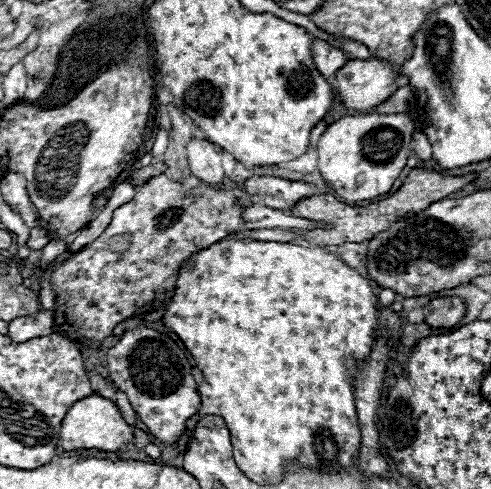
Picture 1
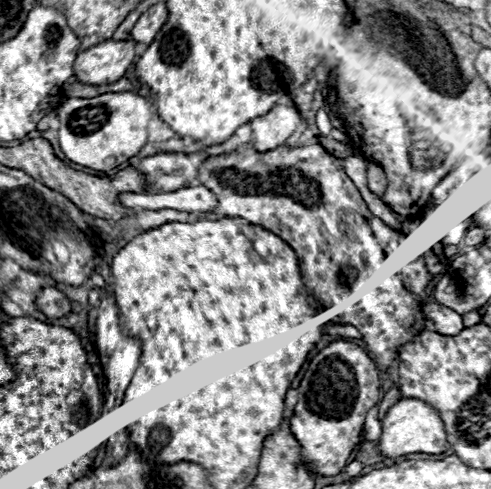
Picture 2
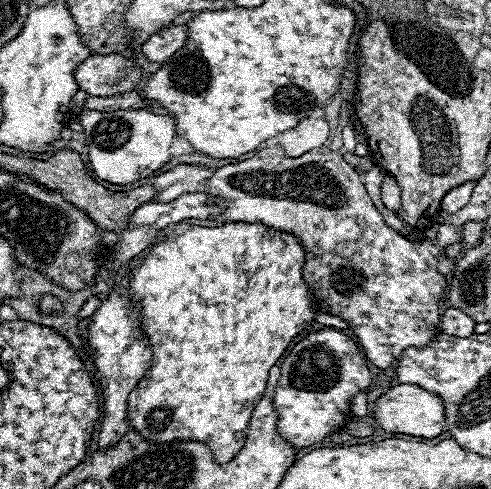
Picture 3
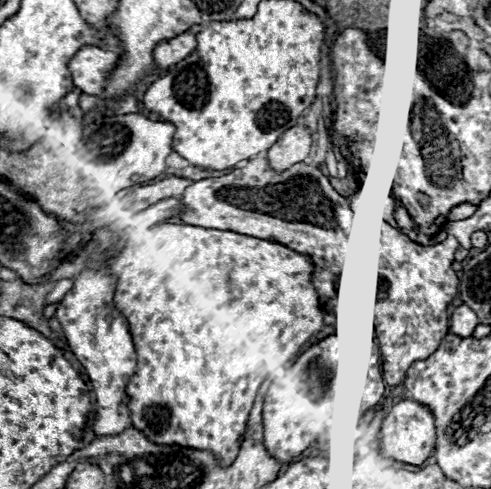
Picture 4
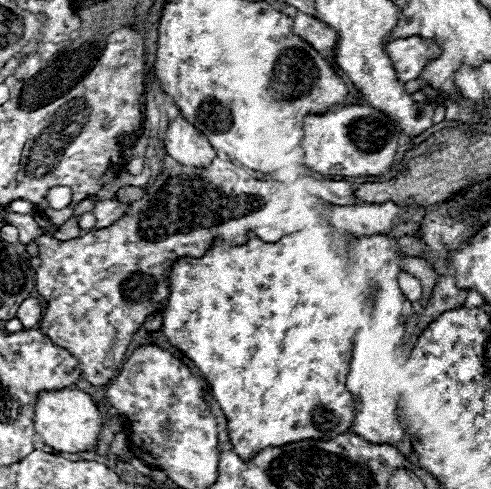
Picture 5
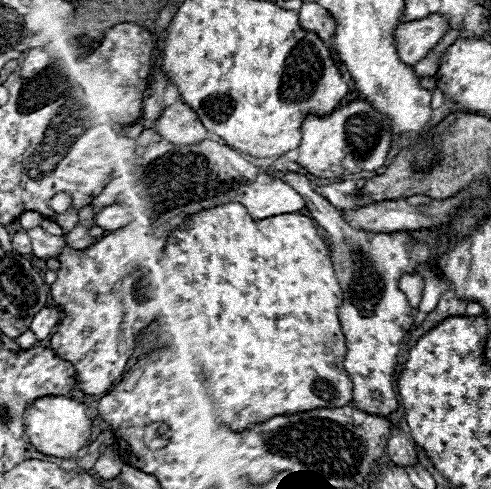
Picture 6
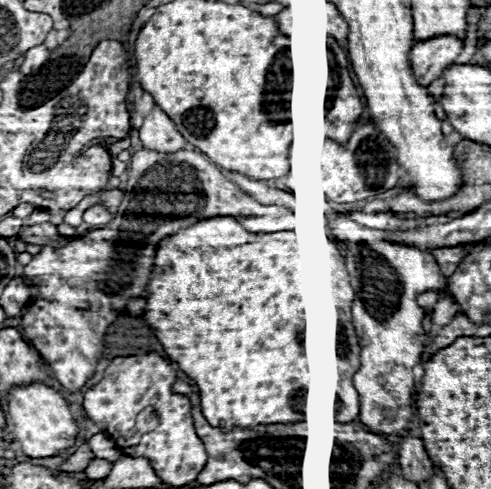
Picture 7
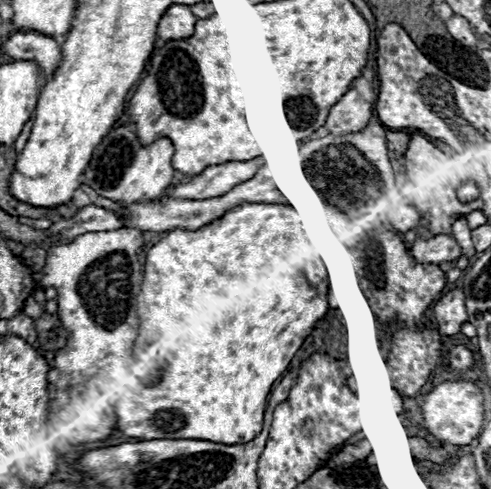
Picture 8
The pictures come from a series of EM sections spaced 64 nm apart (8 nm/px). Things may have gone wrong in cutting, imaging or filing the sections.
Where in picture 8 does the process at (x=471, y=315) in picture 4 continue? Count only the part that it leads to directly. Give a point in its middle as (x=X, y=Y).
(x=449, y=312)

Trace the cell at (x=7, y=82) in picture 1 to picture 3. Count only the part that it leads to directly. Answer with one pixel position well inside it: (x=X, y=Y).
(x=484, y=60)

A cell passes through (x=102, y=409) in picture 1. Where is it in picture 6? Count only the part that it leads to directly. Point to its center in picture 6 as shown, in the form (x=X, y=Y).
(x=57, y=427)

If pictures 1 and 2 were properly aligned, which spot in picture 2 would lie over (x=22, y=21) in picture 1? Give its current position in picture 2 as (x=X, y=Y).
(x=488, y=8)

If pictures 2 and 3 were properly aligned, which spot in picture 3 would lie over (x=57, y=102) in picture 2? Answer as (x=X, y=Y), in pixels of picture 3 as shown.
(x=76, y=115)

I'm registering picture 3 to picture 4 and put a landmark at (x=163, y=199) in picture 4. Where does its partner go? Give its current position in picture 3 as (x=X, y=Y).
(x=174, y=194)

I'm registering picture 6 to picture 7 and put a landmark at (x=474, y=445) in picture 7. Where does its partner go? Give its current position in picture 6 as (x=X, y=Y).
(x=453, y=423)

